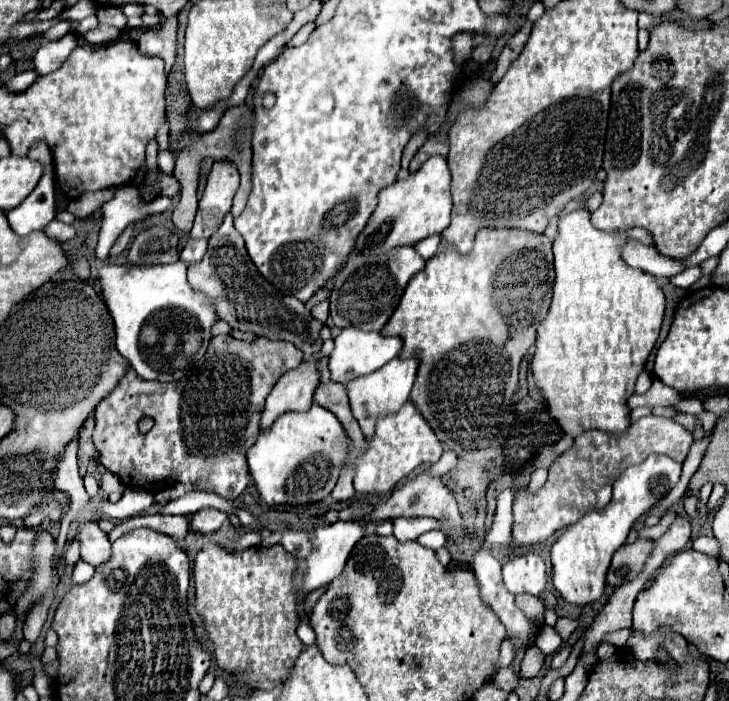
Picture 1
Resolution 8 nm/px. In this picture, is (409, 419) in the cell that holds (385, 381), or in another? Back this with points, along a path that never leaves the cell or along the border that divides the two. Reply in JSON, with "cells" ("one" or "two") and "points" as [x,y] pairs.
{"cells":"two","points":[[367,442],[370,441],[370,439],[373,439],[379,418],[396,414],[405,405],[405,402],[409,401]]}

